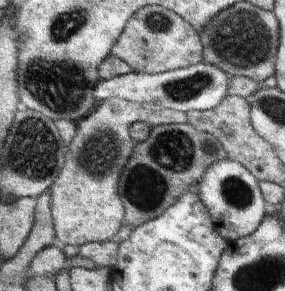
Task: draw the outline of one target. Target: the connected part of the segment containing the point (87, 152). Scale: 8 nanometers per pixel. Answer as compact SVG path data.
M112 96L98 103L89 116L78 120L76 136L66 145L65 162L60 176L54 180L49 189L50 210L53 218L57 241L62 245L84 245L92 242L110 242L117 240L120 228L124 225L125 209L118 195L118 180L125 169L126 162L132 156L134 144L130 136L132 124L142 122L150 127L187 124L187 114L163 108L154 103L134 103Z

